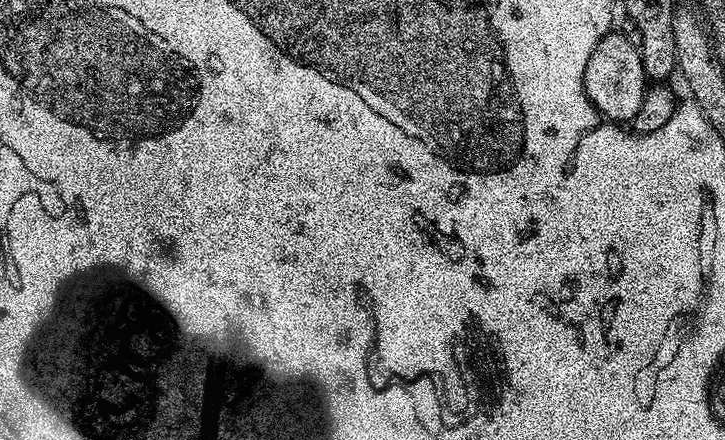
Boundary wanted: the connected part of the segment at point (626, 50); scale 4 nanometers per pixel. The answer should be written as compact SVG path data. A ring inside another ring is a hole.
M609 31L590 54L584 71L584 89L590 102L609 122L631 122L642 106L646 77L639 47L631 44L624 34Z

